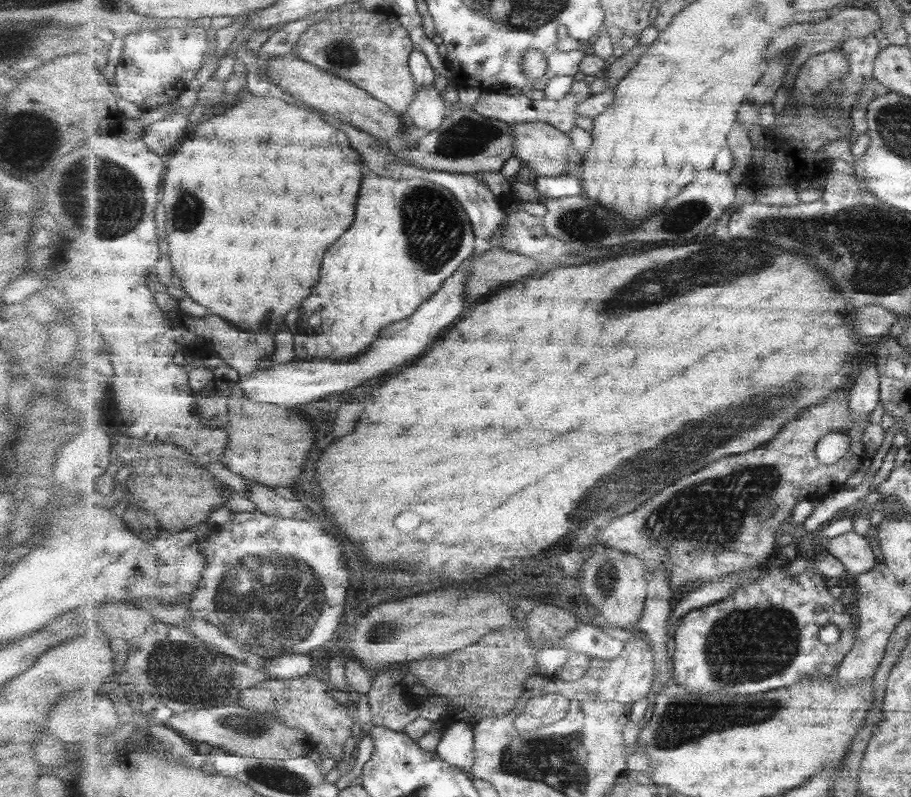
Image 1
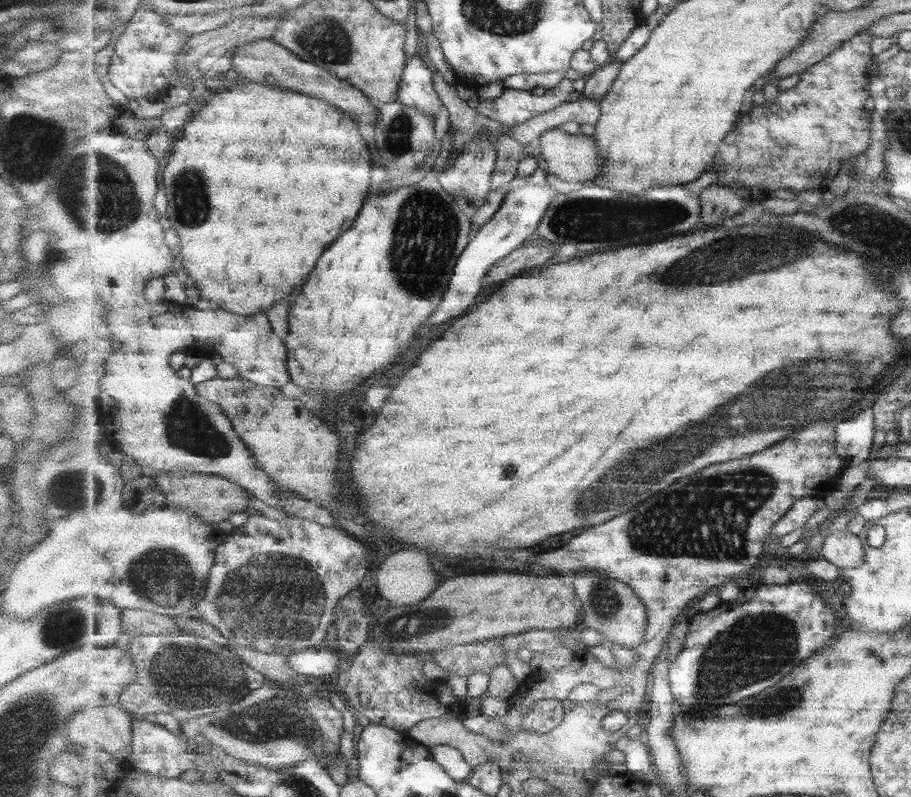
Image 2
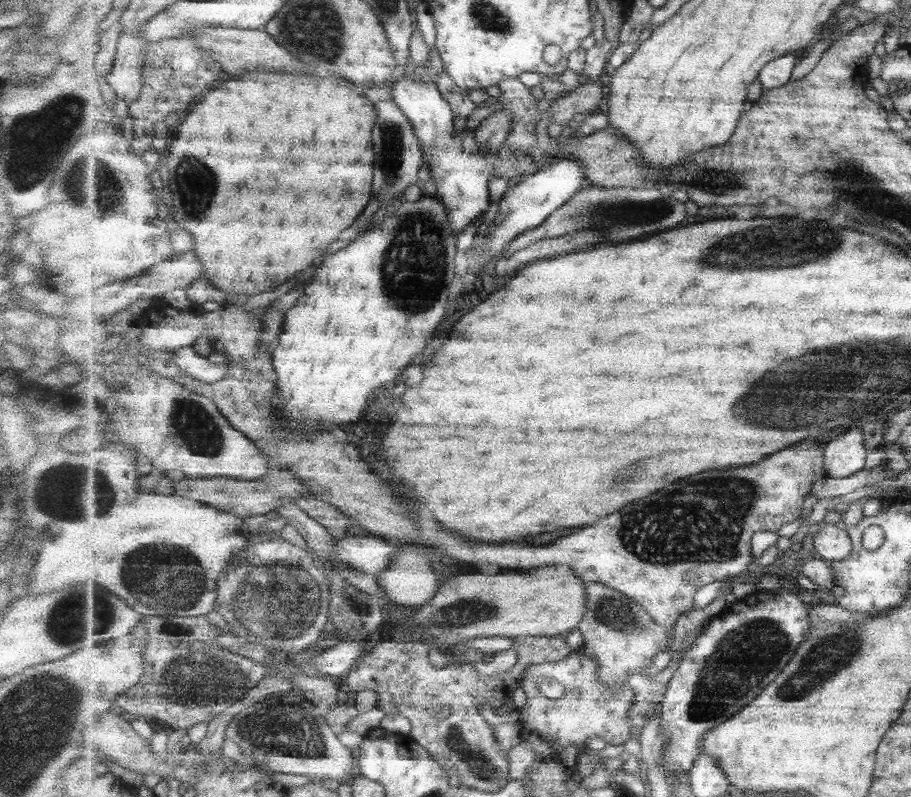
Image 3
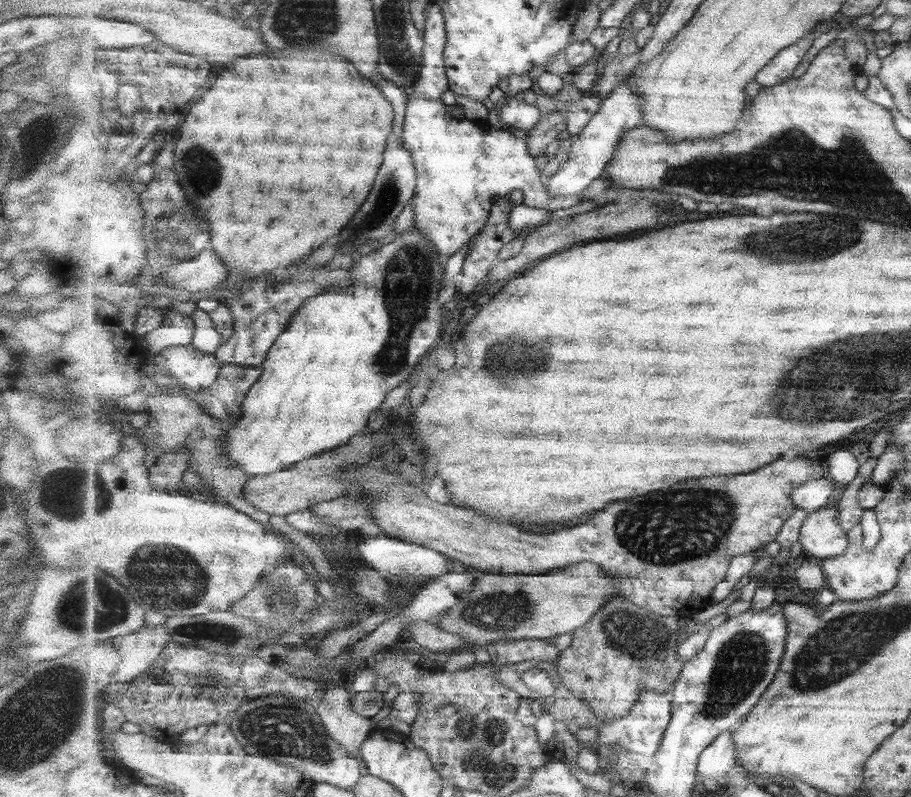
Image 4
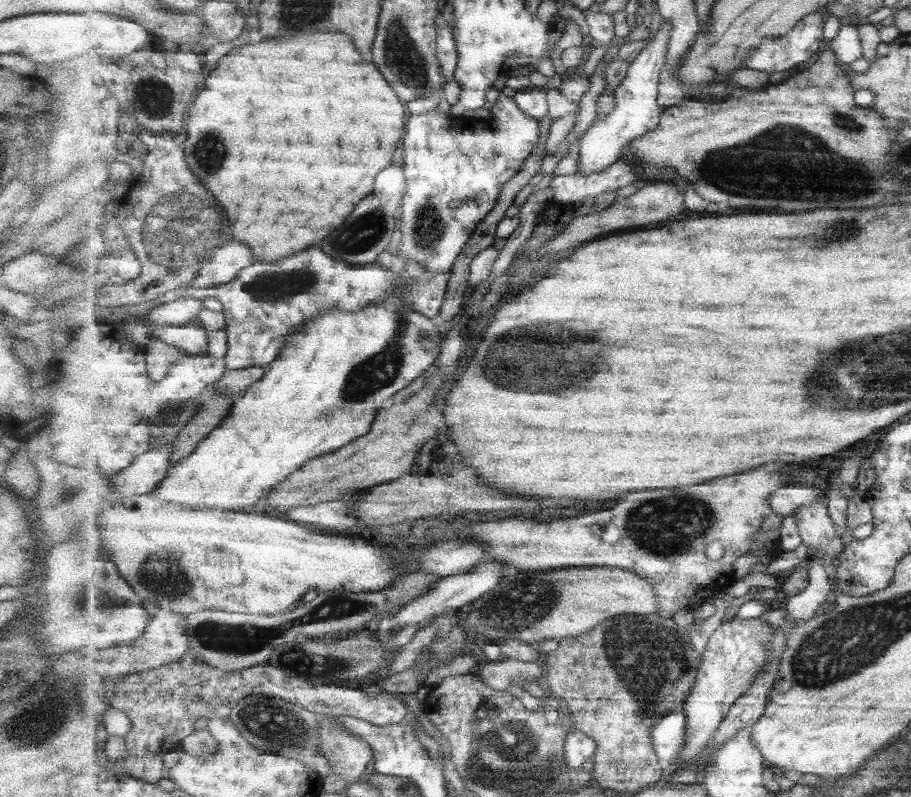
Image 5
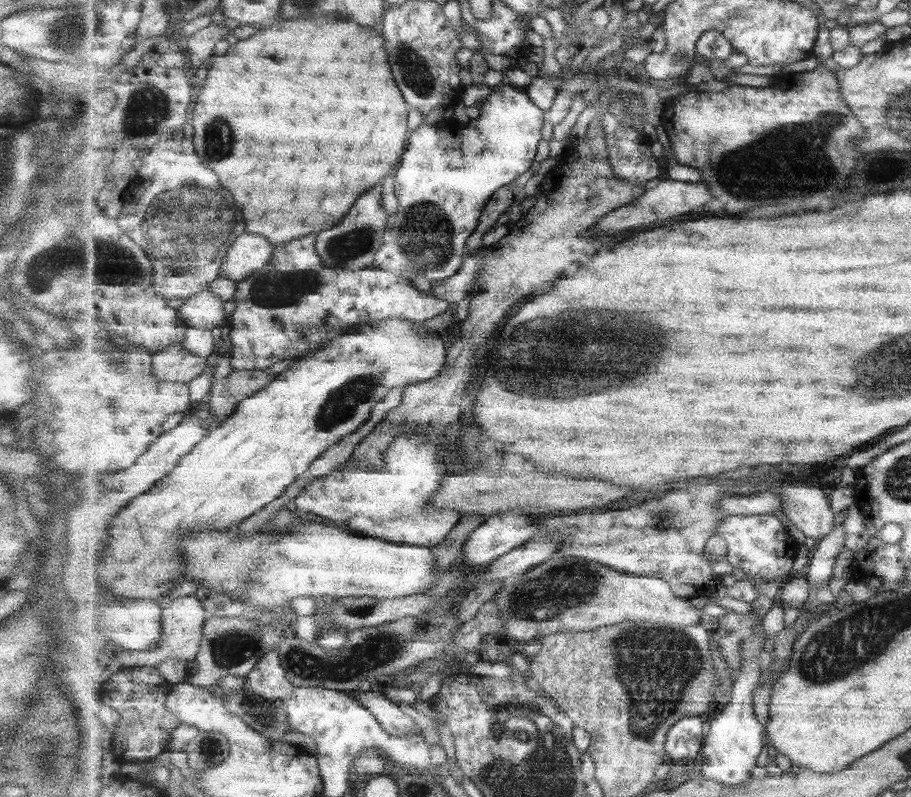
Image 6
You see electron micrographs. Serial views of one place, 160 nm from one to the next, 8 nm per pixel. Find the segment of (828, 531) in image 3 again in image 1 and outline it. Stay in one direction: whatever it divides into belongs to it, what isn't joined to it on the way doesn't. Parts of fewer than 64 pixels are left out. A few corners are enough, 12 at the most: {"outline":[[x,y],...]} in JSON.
{"outline":[[850,531],[826,543],[847,577],[877,566],[866,536]]}

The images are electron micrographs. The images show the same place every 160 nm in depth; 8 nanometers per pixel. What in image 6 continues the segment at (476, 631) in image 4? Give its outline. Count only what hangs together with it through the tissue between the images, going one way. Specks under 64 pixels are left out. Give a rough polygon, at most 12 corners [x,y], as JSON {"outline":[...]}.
{"outline":[[561,554],[505,579],[504,638],[695,626],[666,580]]}

